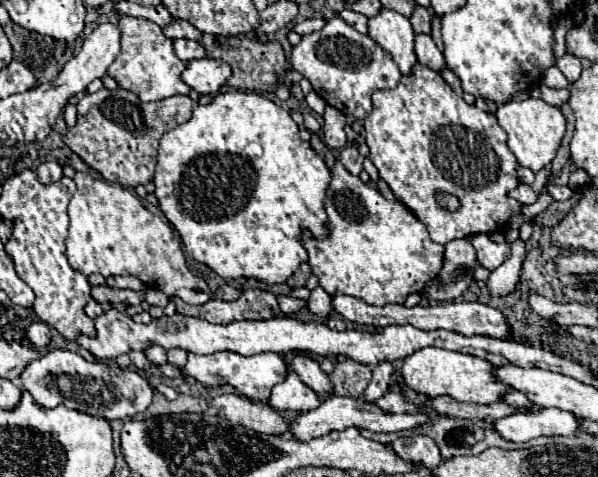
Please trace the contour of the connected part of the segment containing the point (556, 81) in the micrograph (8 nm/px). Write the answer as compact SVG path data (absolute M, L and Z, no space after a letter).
M556 65L548 67L548 69L542 73L542 77L546 79L546 85L548 85L550 89L562 89L562 87L568 87L566 77L560 73L560 69L558 69Z

